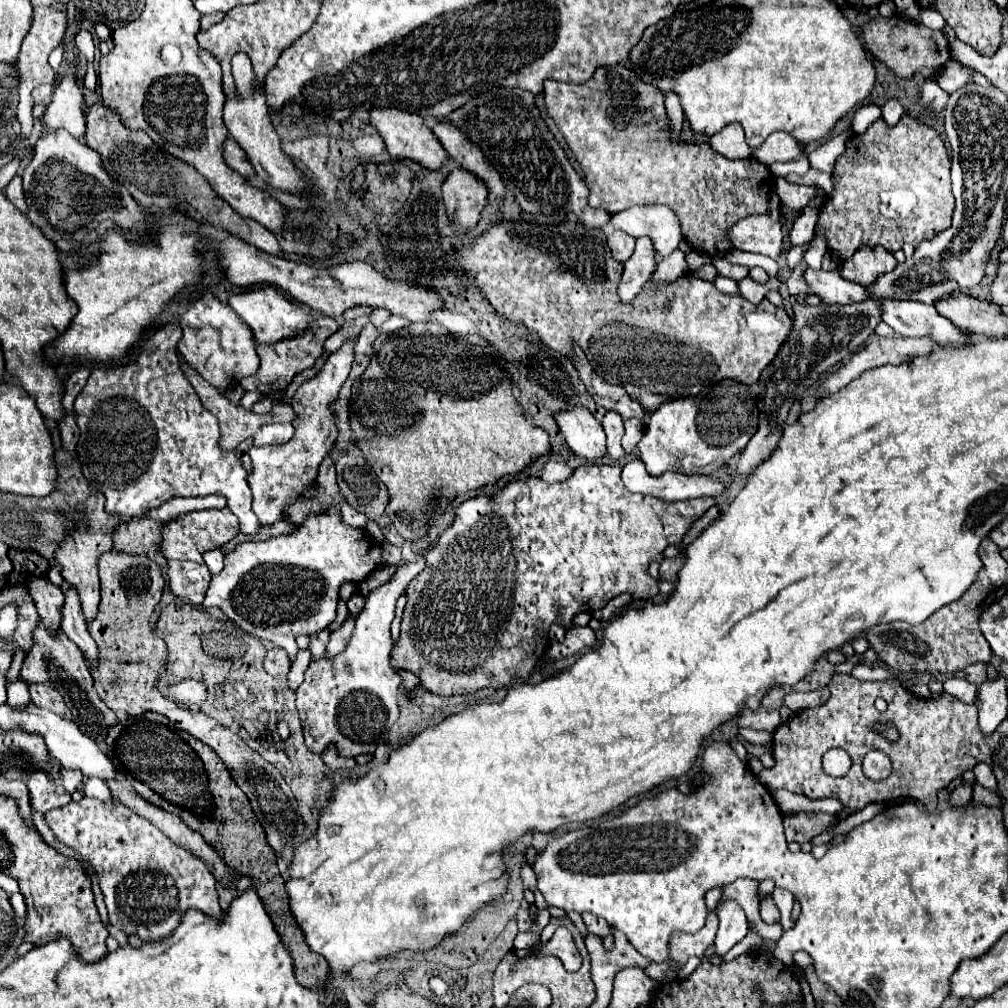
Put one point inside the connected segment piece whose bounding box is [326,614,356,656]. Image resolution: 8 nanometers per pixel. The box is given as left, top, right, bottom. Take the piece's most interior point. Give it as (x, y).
(338, 640)

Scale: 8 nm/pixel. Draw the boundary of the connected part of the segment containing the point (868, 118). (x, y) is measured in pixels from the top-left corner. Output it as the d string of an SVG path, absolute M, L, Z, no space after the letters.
M868 104L868 106L862 106L856 114L854 114L854 122L852 122L852 132L854 134L860 134L864 130L868 130L868 126L872 122L876 122L880 118L880 108L874 106L874 104Z

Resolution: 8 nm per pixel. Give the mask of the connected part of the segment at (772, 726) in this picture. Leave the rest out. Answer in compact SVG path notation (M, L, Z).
M760 706L758 710L744 708L744 712L738 716L738 728L748 726L754 730L768 730L770 734L774 734L780 722L782 720L778 708L764 708L764 706Z

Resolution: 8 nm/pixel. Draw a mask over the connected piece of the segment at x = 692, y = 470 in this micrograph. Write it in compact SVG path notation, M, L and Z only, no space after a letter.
M722 380L720 384L712 386L708 394L700 394L694 398L680 398L668 404L662 404L646 422L644 438L638 442L640 460L644 460L648 474L660 476L668 470L682 472L682 474L708 474L724 466L732 456L736 456L752 434L758 428L758 408L756 408L756 394L750 386L744 386L736 380Z

